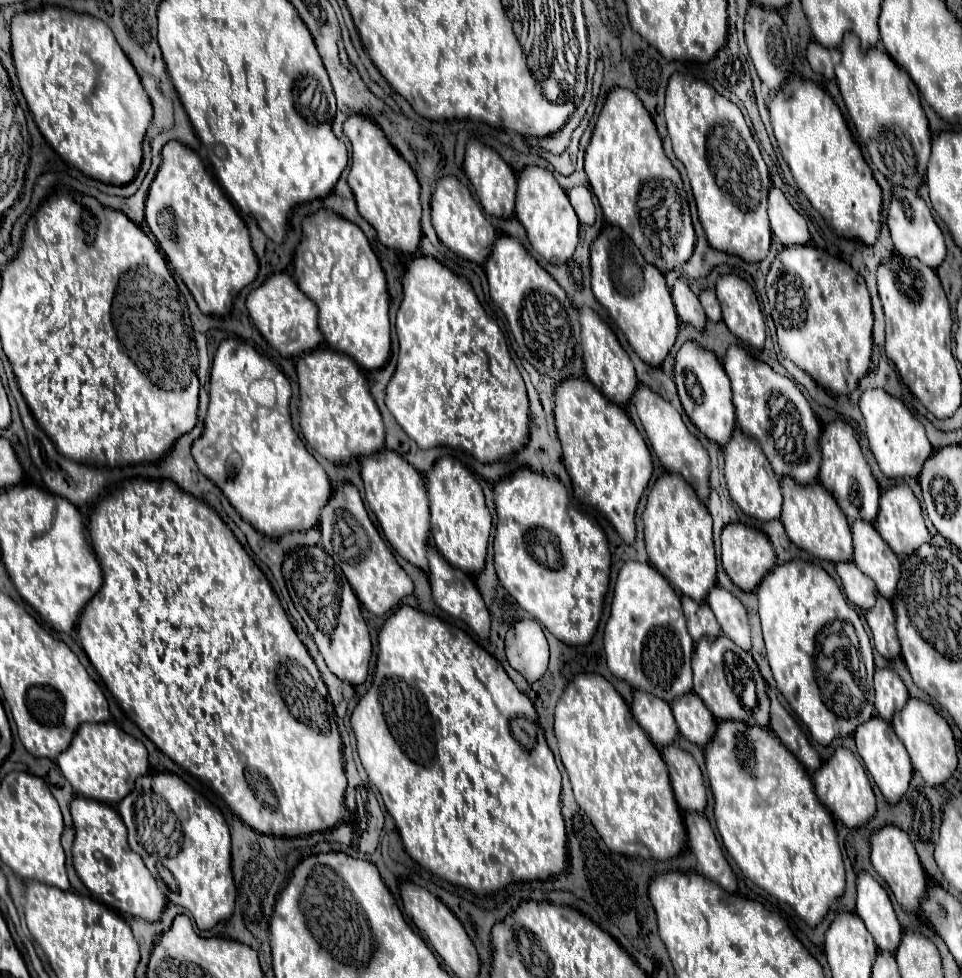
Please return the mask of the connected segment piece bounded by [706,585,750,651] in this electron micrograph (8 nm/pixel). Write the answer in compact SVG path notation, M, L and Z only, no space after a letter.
M716 585L710 591L706 603L714 611L718 623L722 627L722 633L726 637L730 637L744 651L750 651L750 623L748 623L744 605L730 591L722 589L720 585Z

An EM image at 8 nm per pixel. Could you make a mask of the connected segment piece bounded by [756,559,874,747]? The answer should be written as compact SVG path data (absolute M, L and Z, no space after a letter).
M802 559L788 561L784 565L774 567L766 579L758 585L756 591L760 599L760 623L762 623L762 635L766 643L766 659L772 669L774 681L778 691L786 697L792 711L798 715L798 719L806 725L810 737L820 745L830 745L832 739L840 735L836 727L836 715L832 715L830 709L820 699L820 689L816 685L814 677L814 647L816 647L816 635L818 631L838 619L838 621L850 621L858 635L858 651L862 653L862 659L866 663L868 681L874 673L874 659L872 659L872 645L864 631L864 625L858 617L858 613L848 605L846 597L842 595L836 581L818 565Z

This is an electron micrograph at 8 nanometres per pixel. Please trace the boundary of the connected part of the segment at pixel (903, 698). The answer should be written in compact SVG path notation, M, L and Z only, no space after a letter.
M876 669L874 673L874 691L876 701L874 707L878 711L878 717L884 721L892 721L892 715L900 711L908 701L908 691L902 679L892 669Z

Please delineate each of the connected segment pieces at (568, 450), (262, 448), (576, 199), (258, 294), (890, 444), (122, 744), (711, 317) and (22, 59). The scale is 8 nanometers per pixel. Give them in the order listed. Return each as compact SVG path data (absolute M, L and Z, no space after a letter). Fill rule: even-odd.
M586 377L568 379L558 385L554 417L562 443L564 465L572 479L574 497L596 507L626 543L636 539L636 507L652 477L650 451L622 407L610 403Z
M226 339L214 353L208 393L210 407L204 419L206 427L192 447L200 473L208 477L240 517L262 535L282 537L290 531L306 533L316 527L332 487L326 471L306 451L292 427L288 409L292 389L284 373L252 345ZM206 449L214 449L214 455L208 455Z
M580 185L580 187L574 187L568 191L568 199L580 219L580 223L584 225L592 225L594 223L594 217L596 217L596 207L594 207L594 201L592 201L592 193L586 185Z
M286 273L270 275L258 289L248 295L246 307L256 329L282 357L298 357L316 349L322 343L322 333L316 319L318 311L314 303L298 289L296 281Z
M866 389L860 397L860 411L866 421L866 437L870 443L870 451L876 457L880 471L894 477L918 477L924 461L932 453L932 445L926 437L924 425L904 407L904 403L882 389Z
M84 723L78 727L70 747L56 759L60 771L74 787L76 795L106 805L116 805L132 789L134 781L148 773L146 747L132 735L124 733L116 723Z
M706 289L706 291L702 291L702 293L700 293L700 303L702 303L704 311L706 311L708 321L718 323L718 321L722 319L722 313L720 313L720 303L718 303L718 299L716 299L714 291L708 291L708 289Z
M44 7L40 11L26 11L26 13L18 13L12 19L12 59L14 59L14 67L18 73L18 83L20 89L26 97L28 109L34 115L34 121L40 129L40 133L46 137L46 141L54 147L54 151L70 165L74 165L76 169L80 169L84 175L102 181L102 183L110 183L110 185L126 185L134 179L134 175L138 173L138 167L142 163L142 143L144 143L144 135L146 129L150 125L150 121L154 119L154 111L152 111L152 103L140 83L140 77L136 73L136 69L132 67L132 63L128 61L128 57L124 55L124 51L120 49L120 45L114 39L114 33L110 31L110 27L92 17L92 15L80 15L74 13L70 9L60 9L60 7Z

